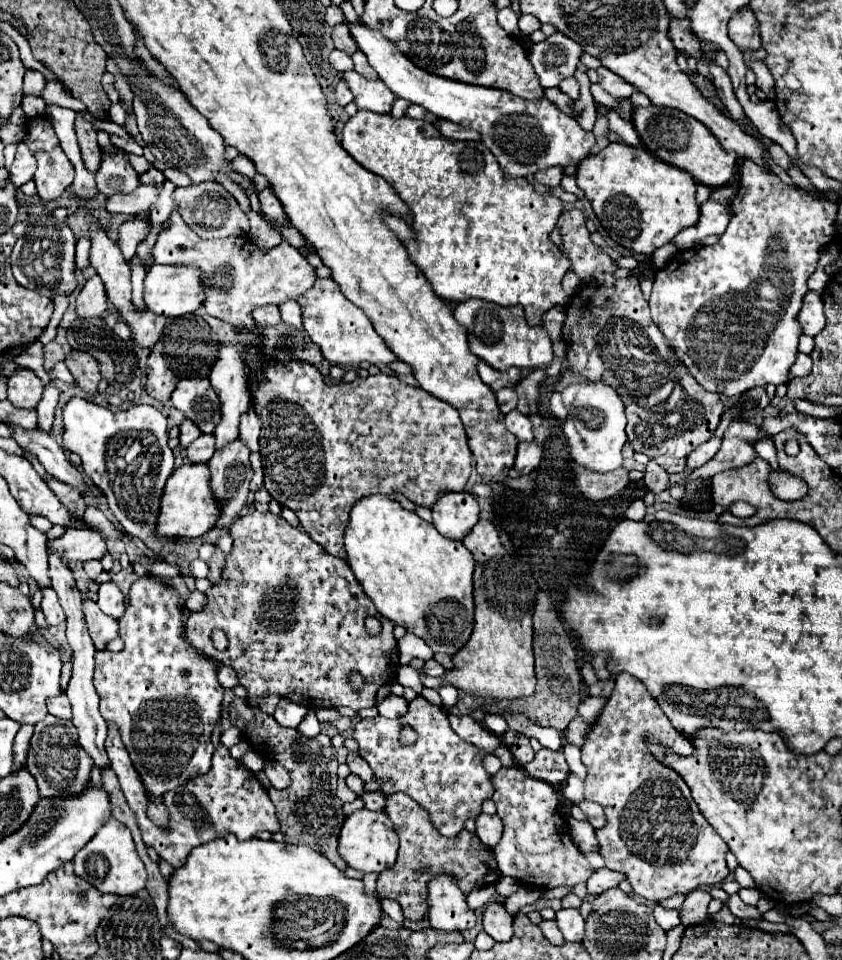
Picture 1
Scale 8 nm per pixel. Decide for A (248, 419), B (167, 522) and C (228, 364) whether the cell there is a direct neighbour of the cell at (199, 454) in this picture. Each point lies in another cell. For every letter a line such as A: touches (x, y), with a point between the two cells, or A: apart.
A: apart
B: touches (197, 463)
C: touches (213, 442)

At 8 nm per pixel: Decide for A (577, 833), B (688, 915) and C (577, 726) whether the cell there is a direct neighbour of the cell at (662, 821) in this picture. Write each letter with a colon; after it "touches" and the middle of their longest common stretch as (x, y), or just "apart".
A: touches (596, 840)
B: touches (698, 888)
C: touches (586, 735)

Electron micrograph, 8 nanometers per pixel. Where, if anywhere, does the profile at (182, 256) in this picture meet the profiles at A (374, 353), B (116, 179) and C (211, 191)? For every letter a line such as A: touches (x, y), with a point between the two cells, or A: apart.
A: touches (308, 290)
B: apart
C: touches (201, 236)

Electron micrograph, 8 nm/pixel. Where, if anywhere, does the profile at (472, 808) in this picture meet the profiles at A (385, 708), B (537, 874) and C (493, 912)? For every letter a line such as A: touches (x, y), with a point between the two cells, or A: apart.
A: touches (395, 717)
B: touches (492, 786)
C: apart

